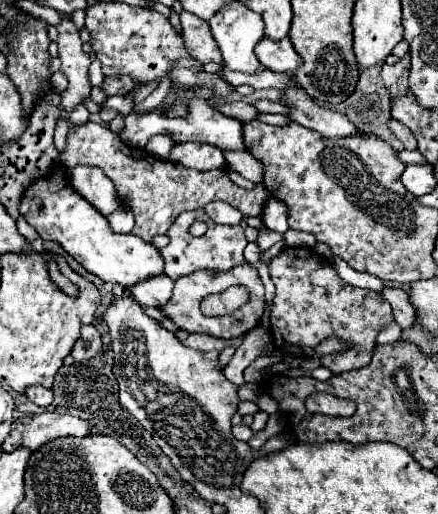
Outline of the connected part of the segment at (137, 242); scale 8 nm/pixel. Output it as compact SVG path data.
M55 162L45 178L35 180L25 192L27 194L21 196L19 204L21 216L25 216L25 220L39 232L43 240L61 244L63 250L71 254L87 272L99 276L105 282L127 288L151 276L163 274L163 258L159 250L133 234L115 234L109 220L101 216L69 184L69 172L63 164Z

